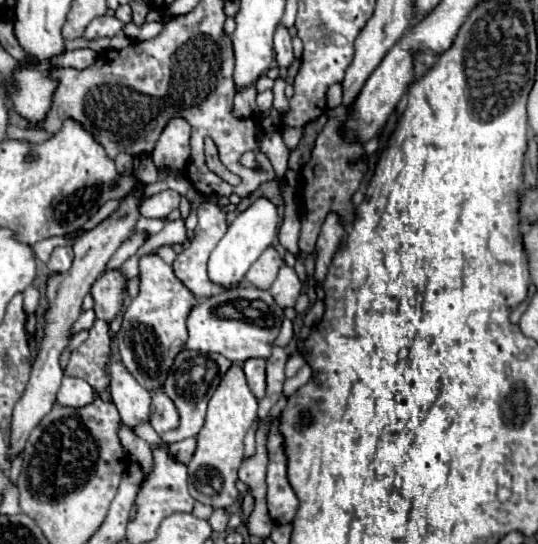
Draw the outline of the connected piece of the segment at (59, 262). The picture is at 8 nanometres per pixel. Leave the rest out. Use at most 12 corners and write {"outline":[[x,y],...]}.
{"outline":[[55,248],[47,268],[67,272],[73,262],[71,248]]}

